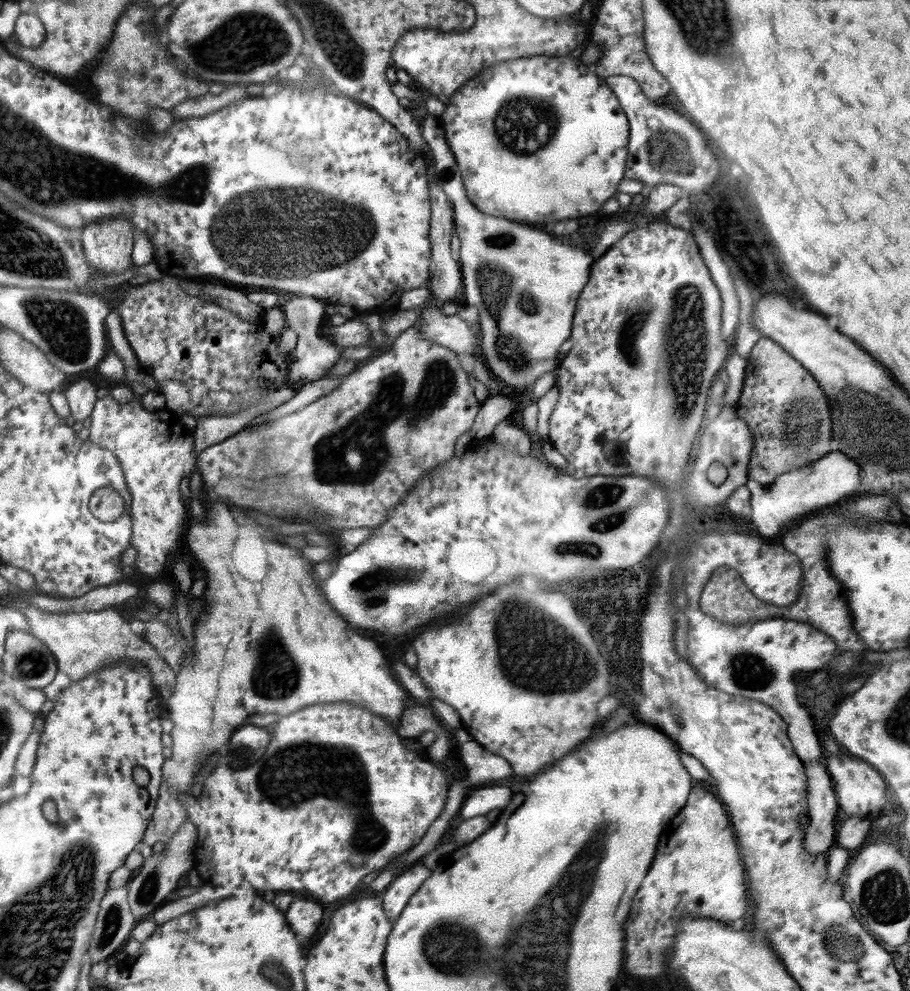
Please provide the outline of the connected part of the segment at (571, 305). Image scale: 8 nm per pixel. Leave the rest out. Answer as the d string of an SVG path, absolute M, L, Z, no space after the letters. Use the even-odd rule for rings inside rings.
M429 114L426 118L422 118L421 131L426 144L432 151L432 157L434 157L436 182L453 204L454 229L461 242L459 267L462 273L464 302L465 305L478 308L481 326L479 346L484 355L484 362L493 378L506 388L507 394L511 395L513 389L520 390L520 388L533 385L542 374L554 372L558 368L562 357L558 348L570 338L572 316L574 316L578 294L587 284L590 269L595 260L584 250L558 244L554 240L554 236L550 236L546 232L532 230L532 228L512 222L512 220L488 216L480 212L478 208L474 208L466 198L462 176L454 154L450 151L439 117ZM522 298L532 300L536 310L534 312L522 310L522 308L530 308L530 306L520 304Z

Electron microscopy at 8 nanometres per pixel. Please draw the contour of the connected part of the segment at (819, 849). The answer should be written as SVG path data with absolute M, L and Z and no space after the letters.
M824 762L802 763L807 772L807 803L810 826L805 830L804 846L809 855L828 853L837 840L834 816L841 813L833 782Z

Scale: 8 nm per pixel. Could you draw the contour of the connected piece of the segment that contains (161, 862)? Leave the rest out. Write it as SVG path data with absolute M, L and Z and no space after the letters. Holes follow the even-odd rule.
M188 818L182 823L182 826L175 832L173 838L162 844L164 847L158 847L154 854L144 860L142 869L135 875L131 875L127 884L128 900L130 911L139 921L149 918L158 907L166 903L171 898L172 892L178 889L180 878L195 868L194 847L197 841L196 825ZM161 849L162 851L160 851Z

